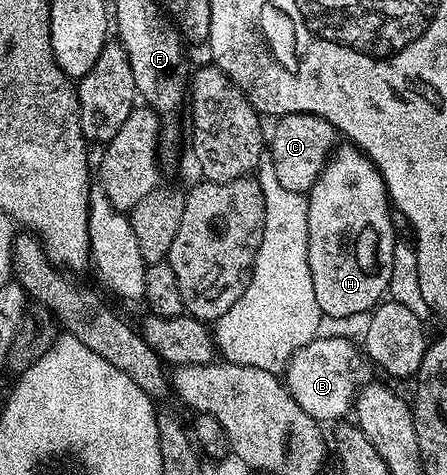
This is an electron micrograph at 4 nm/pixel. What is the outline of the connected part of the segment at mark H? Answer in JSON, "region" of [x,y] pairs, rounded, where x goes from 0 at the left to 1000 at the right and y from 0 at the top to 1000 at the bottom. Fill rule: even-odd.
{"region":[[[785,303],[754,305],[685,415],[694,589],[702,598],[702,632],[711,632],[718,663],[727,672],[821,663],[846,632],[870,617],[881,526],[890,507],[886,484],[877,478],[875,451],[881,451],[881,442],[846,354],[801,309]]]}

